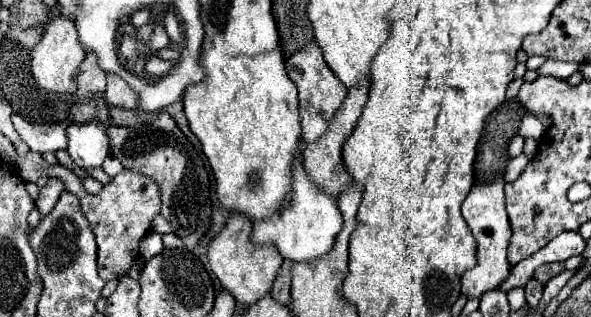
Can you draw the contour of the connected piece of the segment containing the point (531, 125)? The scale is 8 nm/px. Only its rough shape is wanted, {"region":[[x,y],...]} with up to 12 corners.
{"region":[[533,115],[523,117],[519,134],[541,139],[547,129]]}

